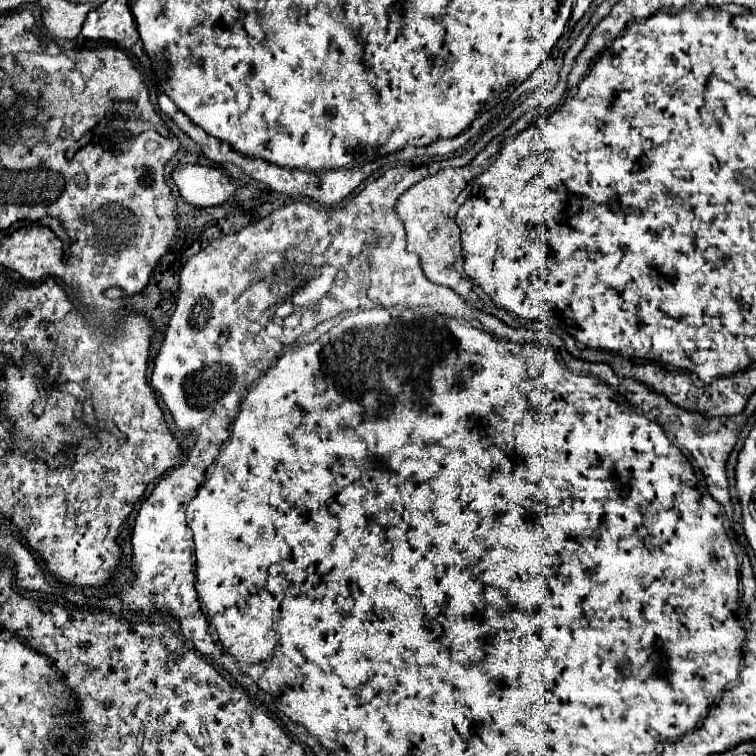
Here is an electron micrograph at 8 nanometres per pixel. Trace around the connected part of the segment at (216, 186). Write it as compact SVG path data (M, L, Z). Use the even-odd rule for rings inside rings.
M181 164L171 174L185 202L193 206L219 206L237 190L235 182L221 170L197 164Z

